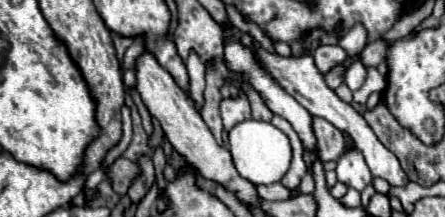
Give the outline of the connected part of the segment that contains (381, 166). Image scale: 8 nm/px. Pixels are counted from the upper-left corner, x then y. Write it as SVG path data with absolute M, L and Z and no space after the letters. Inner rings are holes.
M256 45L256 49L258 49L258 57L266 63L266 69L270 71L270 75L274 75L274 79L280 83L282 89L290 91L290 95L294 95L294 99L298 99L298 103L300 103L302 107L306 107L312 115L330 121L334 127L338 127L344 135L348 135L348 137L352 139L352 143L358 147L358 151L362 151L362 155L364 155L364 159L366 159L366 165L368 165L370 173L372 173L374 177L386 179L392 187L404 187L404 185L408 183L408 177L406 177L406 173L402 171L396 155L390 153L390 151L378 141L378 137L376 137L374 131L368 127L368 123L364 121L364 117L362 117L360 113L356 113L356 111L352 109L352 105L348 105L348 103L344 103L344 101L340 101L340 99L336 97L336 93L324 83L320 71L318 71L316 65L314 65L314 59L312 59L310 55L306 55L306 57L288 57L288 59L286 59L286 57L272 55L272 53L264 51L260 45Z

